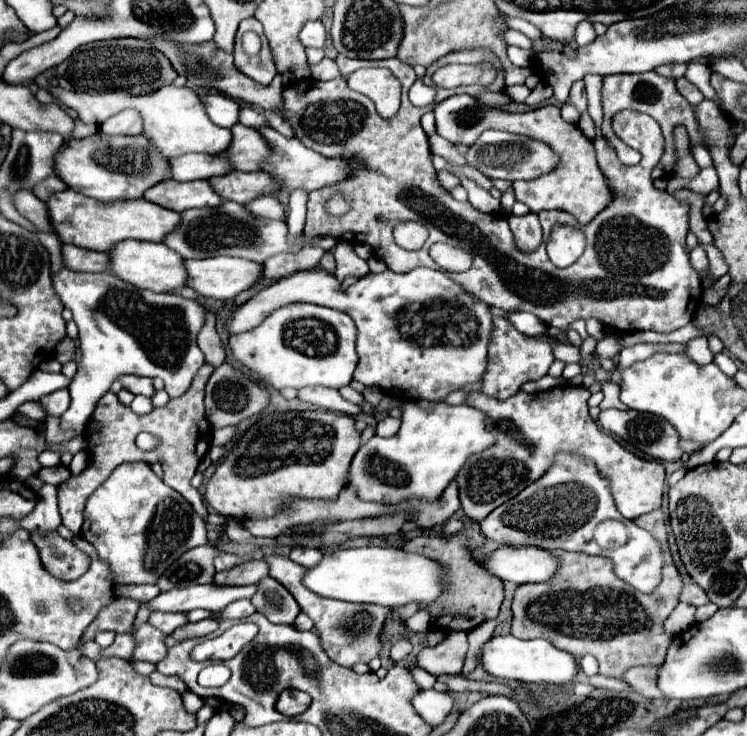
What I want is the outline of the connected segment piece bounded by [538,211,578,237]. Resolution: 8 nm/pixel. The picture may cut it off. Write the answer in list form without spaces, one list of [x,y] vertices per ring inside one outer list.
[[[540,211],[538,217],[540,217],[542,229],[544,229],[544,237],[548,237],[548,233],[550,233],[550,229],[552,229],[554,223],[570,223],[570,225],[576,225],[578,223],[566,211]]]

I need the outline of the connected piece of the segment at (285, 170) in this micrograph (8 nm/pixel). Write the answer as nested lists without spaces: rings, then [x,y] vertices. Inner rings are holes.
[[[262,127],[258,131],[272,145],[272,157],[266,161],[264,169],[266,171],[272,169],[270,171],[272,177],[276,177],[276,181],[280,181],[280,185],[282,185],[280,193],[292,193],[298,187],[314,191],[314,189],[322,189],[322,187],[328,187],[328,185],[336,185],[338,181],[344,181],[352,175],[350,165],[354,161],[344,161],[340,157],[322,157],[320,153],[316,153],[312,149],[306,149],[298,139],[288,139],[284,135],[280,135],[278,131],[270,129],[270,127]]]

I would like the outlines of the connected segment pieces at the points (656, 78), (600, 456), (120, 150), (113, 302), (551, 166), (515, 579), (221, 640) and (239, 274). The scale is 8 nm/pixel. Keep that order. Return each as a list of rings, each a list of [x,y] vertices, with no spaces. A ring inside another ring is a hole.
[[[646,71],[646,73],[632,73],[632,75],[608,75],[604,77],[604,85],[602,85],[602,107],[604,107],[604,123],[602,123],[602,133],[604,137],[608,137],[608,141],[616,147],[616,153],[618,153],[618,159],[624,163],[624,165],[636,165],[640,161],[640,153],[632,147],[628,147],[624,141],[618,141],[616,133],[612,131],[612,117],[622,111],[622,109],[632,109],[632,111],[640,111],[640,113],[648,113],[652,115],[660,127],[662,127],[662,133],[664,133],[664,139],[666,139],[666,151],[664,151],[664,157],[660,159],[660,163],[654,167],[654,179],[660,179],[660,177],[668,177],[668,173],[672,175],[674,171],[674,165],[678,161],[678,149],[674,145],[674,139],[672,139],[672,131],[676,125],[686,125],[688,131],[692,131],[692,145],[706,145],[702,133],[700,133],[700,125],[698,125],[698,119],[694,115],[694,107],[678,93],[676,89],[676,83],[674,79],[668,79],[668,77],[662,77],[658,75],[656,71]]]
[[[574,385],[556,387],[536,395],[518,391],[506,401],[488,397],[484,393],[470,393],[468,403],[486,413],[488,429],[492,429],[496,445],[478,455],[472,455],[456,477],[466,517],[482,521],[498,505],[516,497],[522,489],[536,481],[544,469],[548,469],[554,453],[558,451],[592,457],[596,465],[600,465],[600,471],[610,479],[616,507],[626,519],[636,519],[658,509],[662,505],[662,489],[666,477],[662,461],[634,455],[618,445],[618,441],[612,439],[611,435],[598,429],[588,413],[588,397],[590,391],[586,387]]]
[[[94,133],[86,139],[72,139],[68,145],[60,147],[56,155],[56,175],[64,179],[70,189],[102,203],[112,203],[120,199],[142,199],[150,187],[168,181],[170,161],[144,133],[132,137]]]
[[[64,267],[54,277],[54,289],[60,295],[60,301],[64,303],[64,307],[68,307],[74,313],[74,321],[80,331],[80,347],[82,347],[82,363],[70,385],[72,403],[68,411],[62,415],[64,429],[74,429],[76,435],[82,435],[88,425],[88,419],[94,413],[94,405],[110,389],[112,381],[120,375],[160,377],[170,397],[180,397],[182,393],[188,391],[196,371],[204,365],[204,355],[196,347],[196,335],[206,321],[206,315],[208,315],[206,305],[192,299],[184,299],[174,293],[154,293],[148,289],[138,289],[132,283],[118,279],[110,271],[78,273]]]
[[[484,131],[480,139],[468,149],[466,153],[468,165],[476,167],[490,179],[506,179],[506,181],[518,181],[518,179],[536,179],[540,175],[546,175],[554,171],[560,163],[560,155],[554,153],[544,141],[532,139],[532,137],[522,137],[522,135],[512,135],[506,131]]]
[[[502,547],[486,557],[488,573],[512,583],[544,583],[560,567],[560,559],[540,547]]]
[[[238,623],[238,625],[230,627],[224,635],[196,645],[192,657],[198,661],[232,659],[246,643],[250,643],[254,639],[256,633],[258,633],[258,627],[254,623]],[[202,653],[204,653],[204,657],[202,657]]]
[[[212,257],[204,261],[186,261],[188,269],[188,287],[196,289],[202,297],[212,297],[212,299],[234,299],[238,293],[254,287],[260,281],[260,275],[264,271],[264,265],[240,259],[240,257]]]

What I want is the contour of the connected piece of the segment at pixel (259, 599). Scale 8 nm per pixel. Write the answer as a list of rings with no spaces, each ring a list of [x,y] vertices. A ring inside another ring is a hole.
[[[266,577],[260,581],[260,589],[252,597],[252,603],[256,611],[264,613],[268,621],[272,623],[294,623],[296,615],[300,613],[300,605],[290,595],[290,591],[274,581],[272,577]]]

